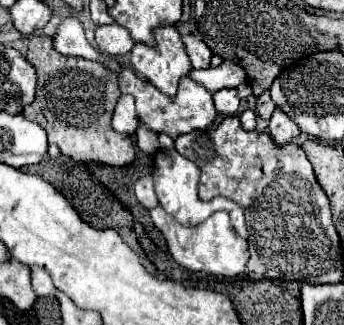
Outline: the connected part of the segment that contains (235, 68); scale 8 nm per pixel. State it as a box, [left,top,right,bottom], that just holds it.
[190,60,246,92]

